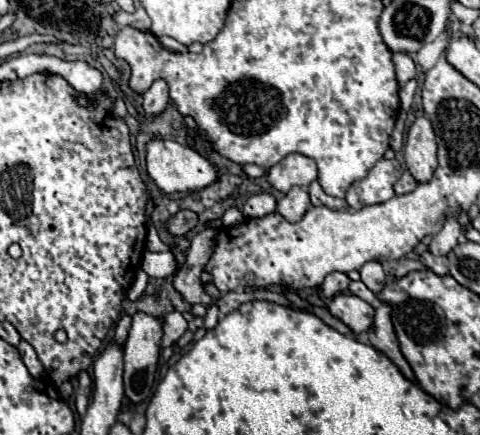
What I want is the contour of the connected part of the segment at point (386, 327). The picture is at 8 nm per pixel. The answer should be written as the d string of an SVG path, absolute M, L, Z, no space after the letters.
M381 304L381 306L375 310L373 326L371 326L371 330L369 330L369 344L371 344L375 350L383 352L383 354L401 370L401 374L403 374L407 380L411 380L411 382L417 384L417 380L415 380L415 376L413 376L413 372L411 372L407 360L403 358L403 354L401 354L401 350L399 350L399 342L397 342L397 336L395 336L395 332L393 332L393 324L391 324L389 312L391 312L391 308L387 308L387 304Z

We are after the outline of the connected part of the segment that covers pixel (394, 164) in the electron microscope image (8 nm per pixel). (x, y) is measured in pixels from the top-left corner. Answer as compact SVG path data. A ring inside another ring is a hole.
M395 158L379 160L375 164L375 168L371 168L371 172L363 180L357 180L355 184L349 186L349 190L347 190L349 206L353 210L359 210L369 204L387 202L389 198L395 196L393 184L395 184L395 180L399 180L401 174L403 174L403 168Z

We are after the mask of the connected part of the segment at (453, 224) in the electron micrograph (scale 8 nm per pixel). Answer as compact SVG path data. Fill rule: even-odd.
M447 218L445 220L445 226L441 228L439 234L433 236L431 244L429 244L429 250L433 254L449 254L457 244L459 244L459 236L463 234L463 228L461 224L455 220L455 218Z

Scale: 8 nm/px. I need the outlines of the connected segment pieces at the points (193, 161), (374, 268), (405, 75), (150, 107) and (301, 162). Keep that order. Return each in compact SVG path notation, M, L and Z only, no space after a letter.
M151 140L147 144L147 172L155 180L155 184L167 194L203 190L219 180L217 168L205 156L175 140Z
M367 262L361 270L359 270L359 274L361 274L361 282L371 290L371 292L381 292L381 288L385 286L385 272L383 272L383 268L381 268L381 264L379 262Z
M397 52L397 54L393 54L393 60L395 60L395 70L397 70L399 86L405 86L411 78L417 76L417 66L415 66L415 62L411 60L411 56Z
M157 80L145 94L143 94L143 110L147 116L161 116L169 104L169 88L163 80Z
M289 154L267 172L269 184L279 192L289 192L293 186L309 186L315 178L317 164L303 154Z

